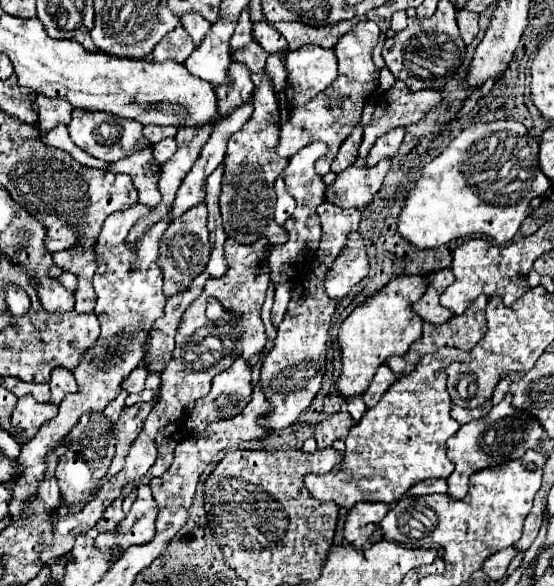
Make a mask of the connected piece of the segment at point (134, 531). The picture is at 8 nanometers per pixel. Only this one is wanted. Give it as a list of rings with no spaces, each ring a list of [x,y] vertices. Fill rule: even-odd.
[[[139,488],[139,496],[127,514],[123,522],[115,530],[101,532],[97,536],[95,548],[99,552],[109,552],[111,560],[109,566],[113,566],[121,554],[133,546],[133,544],[147,544],[155,536],[155,522],[159,516],[159,506],[151,494],[147,494],[147,488]]]

